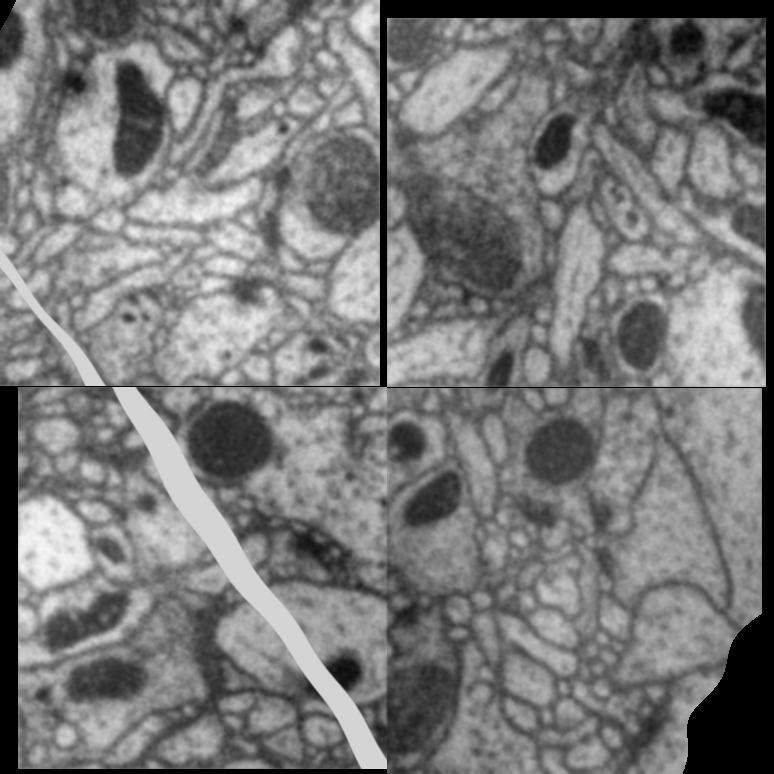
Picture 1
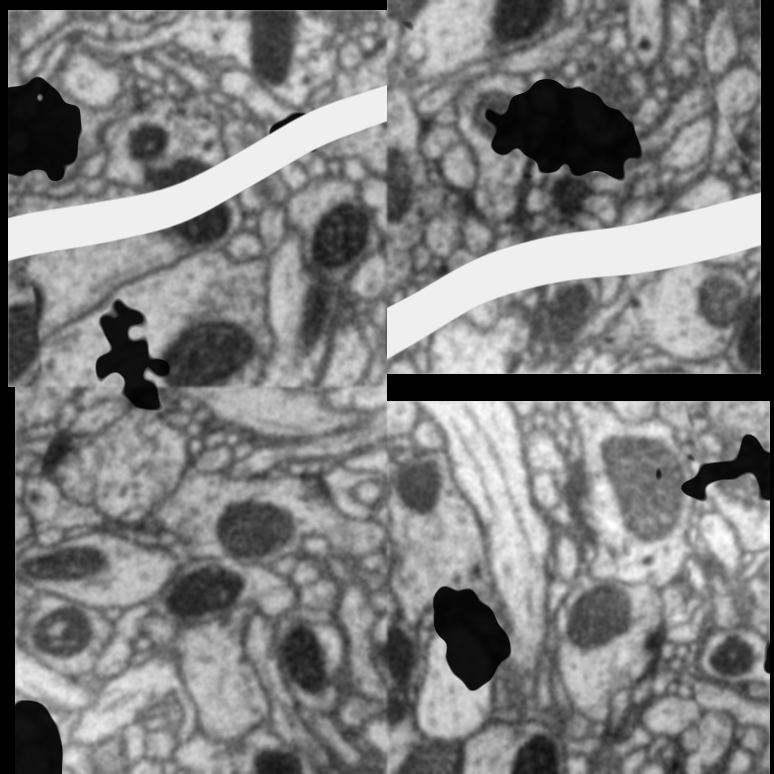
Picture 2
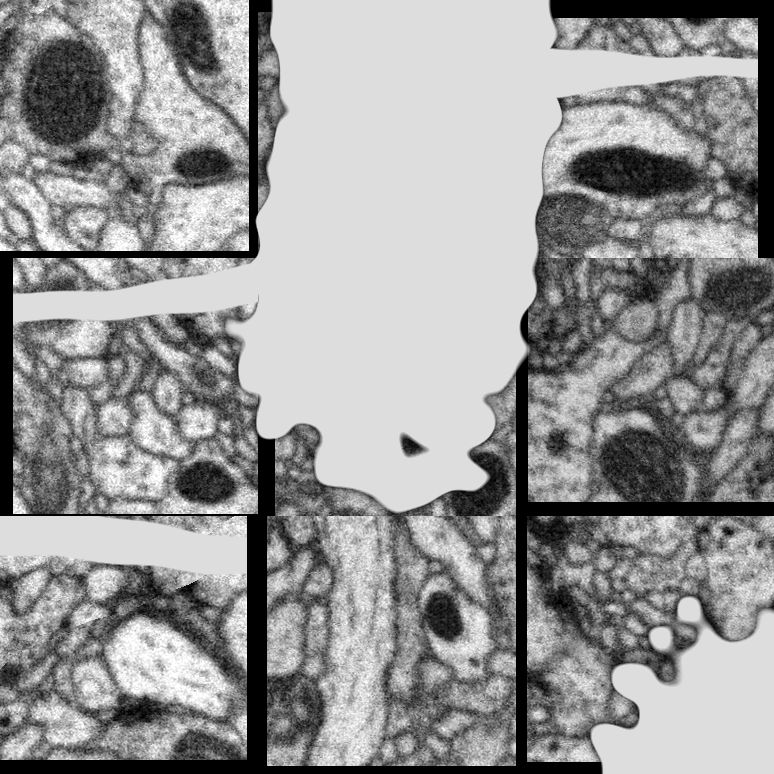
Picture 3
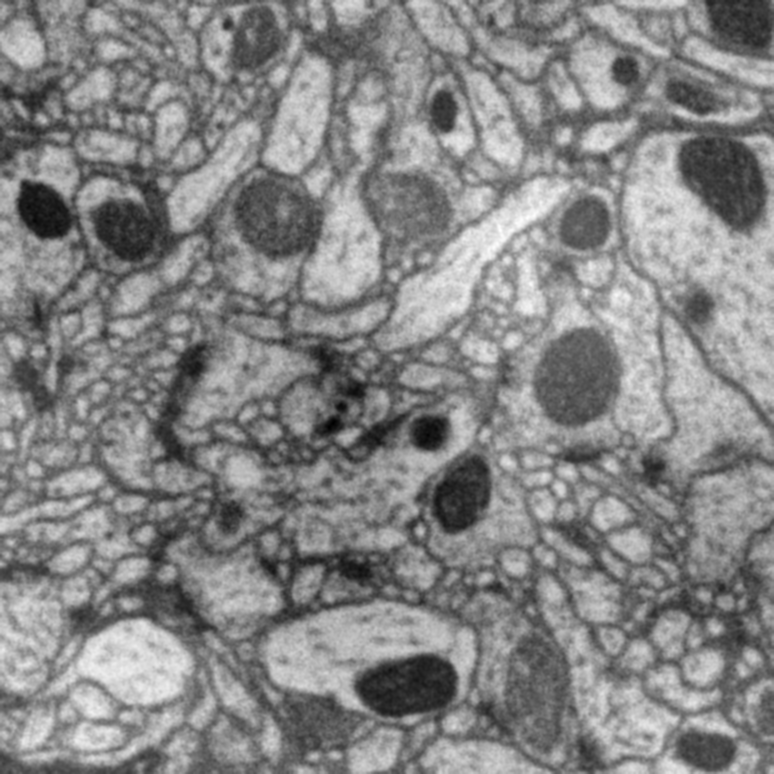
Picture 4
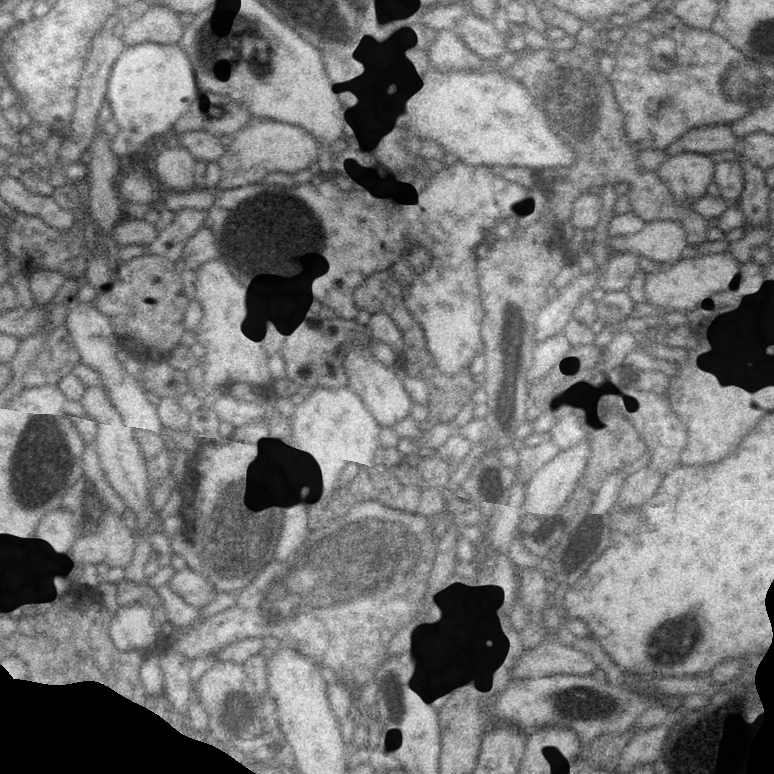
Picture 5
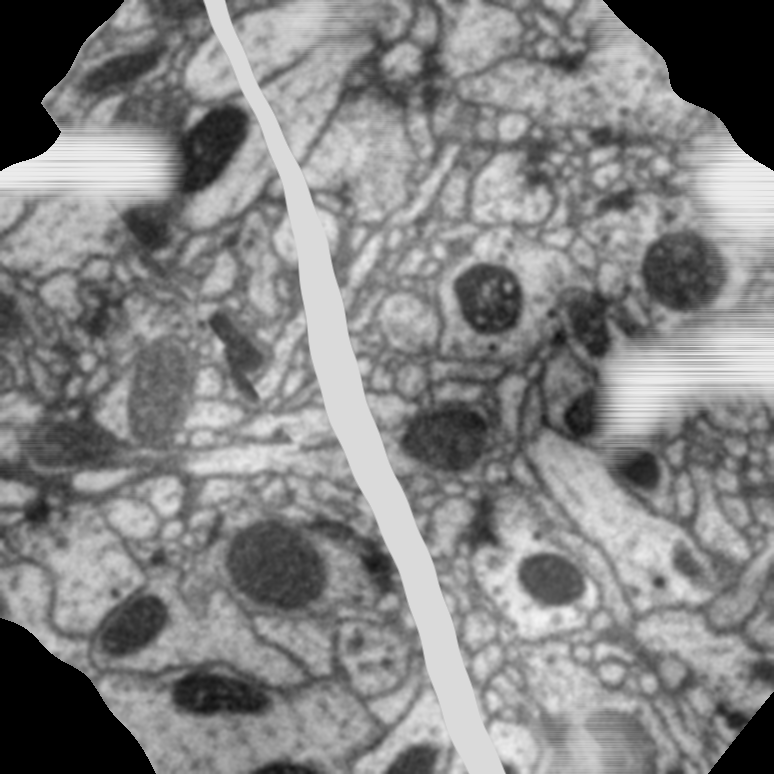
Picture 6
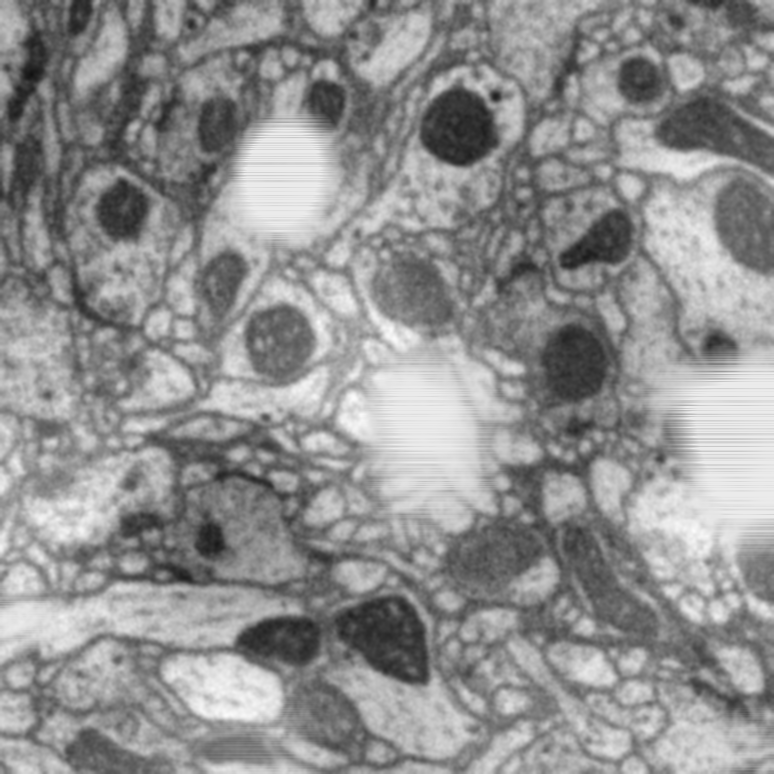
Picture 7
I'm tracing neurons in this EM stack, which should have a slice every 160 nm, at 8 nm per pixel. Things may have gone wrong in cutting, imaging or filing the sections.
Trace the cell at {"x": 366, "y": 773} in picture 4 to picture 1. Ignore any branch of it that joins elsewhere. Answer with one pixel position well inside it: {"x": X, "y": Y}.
{"x": 272, "y": 714}

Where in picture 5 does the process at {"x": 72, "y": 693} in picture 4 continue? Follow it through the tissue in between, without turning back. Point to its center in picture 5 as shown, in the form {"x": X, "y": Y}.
{"x": 159, "y": 24}

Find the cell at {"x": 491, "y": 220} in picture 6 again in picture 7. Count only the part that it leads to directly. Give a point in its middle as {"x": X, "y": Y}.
{"x": 161, "y": 385}

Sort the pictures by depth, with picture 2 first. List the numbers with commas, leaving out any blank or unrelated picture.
2, 7, 6, 3, 4, 1, 5

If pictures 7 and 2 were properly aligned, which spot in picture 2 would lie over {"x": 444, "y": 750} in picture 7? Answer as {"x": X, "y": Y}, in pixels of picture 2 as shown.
{"x": 404, "y": 84}

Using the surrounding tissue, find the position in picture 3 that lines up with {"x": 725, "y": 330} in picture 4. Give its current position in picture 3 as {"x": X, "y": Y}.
{"x": 213, "y": 50}

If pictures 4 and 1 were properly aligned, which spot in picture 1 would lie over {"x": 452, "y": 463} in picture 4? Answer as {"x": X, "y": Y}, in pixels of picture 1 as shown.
{"x": 417, "y": 475}

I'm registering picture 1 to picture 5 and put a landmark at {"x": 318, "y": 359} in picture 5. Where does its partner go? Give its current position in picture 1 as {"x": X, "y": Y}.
{"x": 306, "y": 364}

